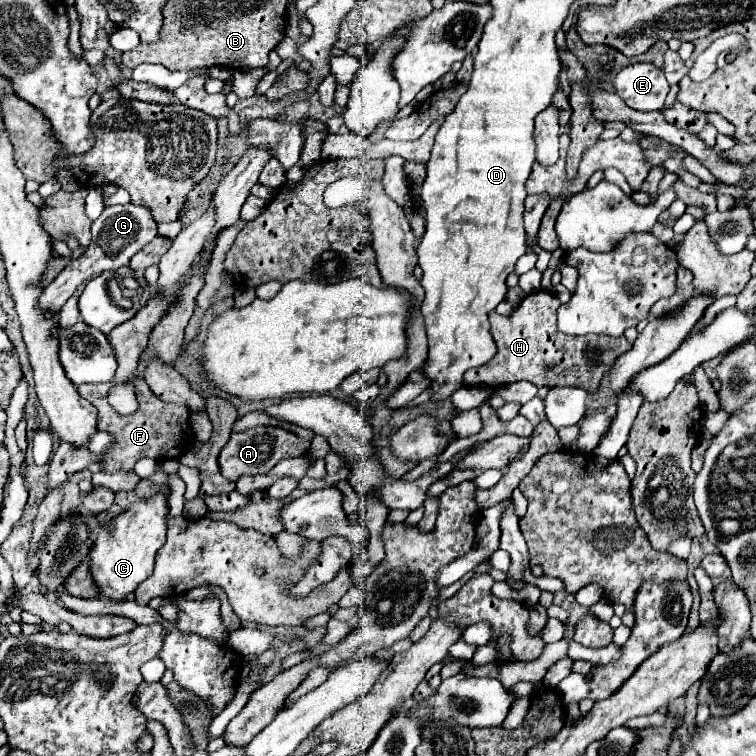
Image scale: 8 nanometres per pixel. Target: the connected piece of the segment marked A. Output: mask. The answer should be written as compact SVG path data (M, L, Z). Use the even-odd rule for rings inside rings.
M252 427L252 429L246 429L242 433L230 435L230 441L220 451L218 463L220 463L222 475L228 481L236 483L242 475L268 473L278 461L288 459L288 457L302 457L308 453L308 449L310 449L310 441L306 441L290 431L284 431L280 427Z

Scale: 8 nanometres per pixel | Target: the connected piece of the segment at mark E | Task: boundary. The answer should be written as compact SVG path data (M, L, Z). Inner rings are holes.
M634 63L624 67L614 77L616 95L638 111L664 109L664 99L670 91L670 85L664 77L664 71L652 63Z

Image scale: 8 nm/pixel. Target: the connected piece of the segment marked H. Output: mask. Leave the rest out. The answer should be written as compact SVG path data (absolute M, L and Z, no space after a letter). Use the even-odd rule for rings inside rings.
M538 291L538 295L528 295L518 305L518 309L502 317L492 311L490 317L490 333L496 341L496 355L480 365L472 367L464 373L464 383L468 385L508 385L514 381L530 381L538 387L578 387L578 381L590 381L594 377L602 377L606 369L614 363L614 359L628 351L632 345L626 337L608 337L608 335L586 335L572 337L564 335L556 329L556 309L560 301L550 291Z

